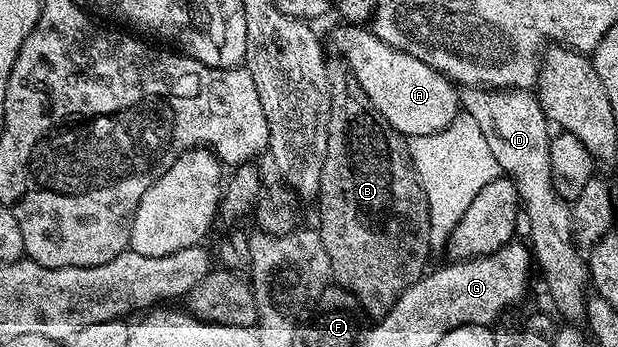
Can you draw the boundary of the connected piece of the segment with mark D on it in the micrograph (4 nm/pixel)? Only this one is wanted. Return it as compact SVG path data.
M466 86L460 91L459 102L464 113L479 124L483 136L487 136L487 145L495 160L500 164L502 171L512 178L513 185L517 188L523 203L523 218L529 221L529 238L532 253L535 255L535 262L545 269L545 282L549 285L549 294L557 305L556 313L562 319L570 318L570 323L577 324L585 318L585 304L587 301L586 288L590 285L589 263L586 255L579 249L573 237L573 211L570 203L562 198L561 193L553 183L553 169L551 168L551 152L549 144L551 141L551 123L546 118L541 101L537 99L536 93L528 90L491 90Z

